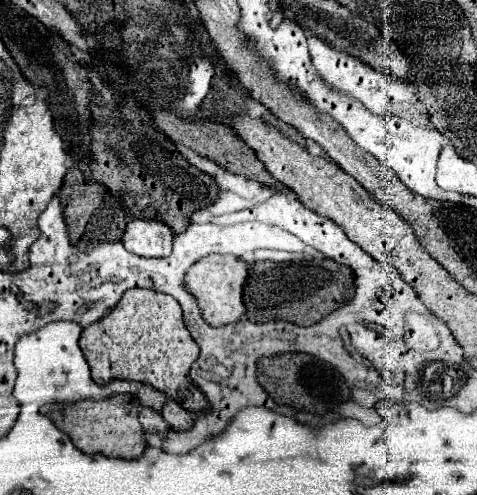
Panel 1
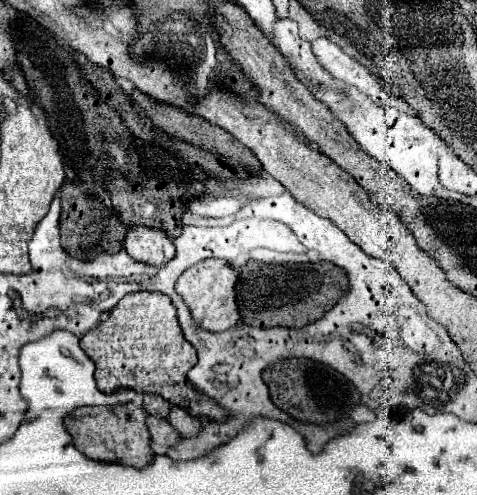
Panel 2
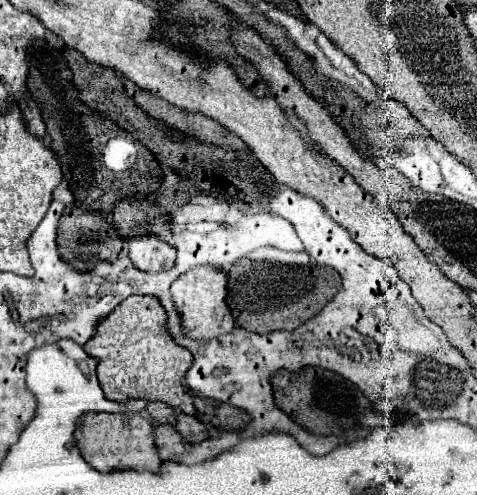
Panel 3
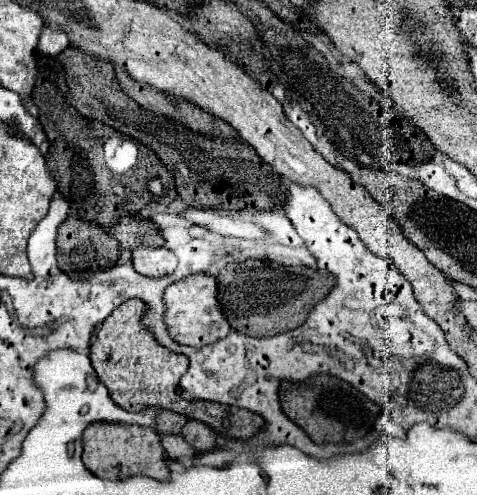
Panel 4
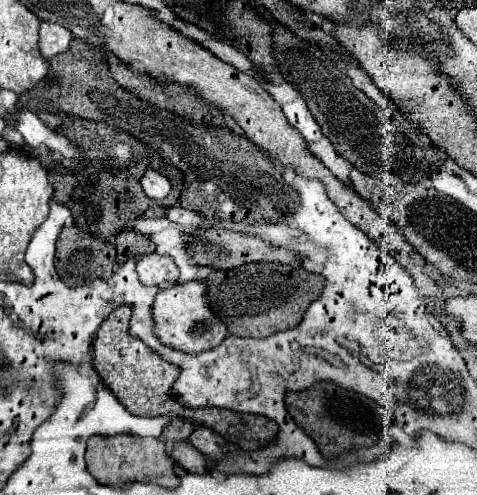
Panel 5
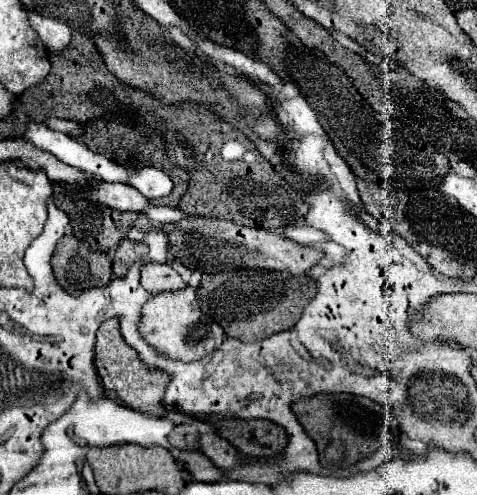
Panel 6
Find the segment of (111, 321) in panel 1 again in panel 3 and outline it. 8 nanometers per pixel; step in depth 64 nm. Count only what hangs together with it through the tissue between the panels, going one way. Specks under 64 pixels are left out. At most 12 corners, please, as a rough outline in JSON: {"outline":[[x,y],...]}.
{"outline":[[152,296],[122,300],[84,350],[108,400],[158,400],[220,430],[250,416],[192,394],[192,354]]}

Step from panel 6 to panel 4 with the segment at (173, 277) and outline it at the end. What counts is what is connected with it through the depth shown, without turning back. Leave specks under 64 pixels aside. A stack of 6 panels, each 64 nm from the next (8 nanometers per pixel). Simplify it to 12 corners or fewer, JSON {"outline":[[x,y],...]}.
{"outline":[[136,248],[136,272],[164,278],[176,270],[176,256],[164,248]]}

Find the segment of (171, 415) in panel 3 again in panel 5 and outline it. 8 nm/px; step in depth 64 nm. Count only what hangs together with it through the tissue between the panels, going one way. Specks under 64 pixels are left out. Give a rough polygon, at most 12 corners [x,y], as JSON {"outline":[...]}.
{"outline":[[186,420],[170,422],[164,442],[188,442],[194,424]]}

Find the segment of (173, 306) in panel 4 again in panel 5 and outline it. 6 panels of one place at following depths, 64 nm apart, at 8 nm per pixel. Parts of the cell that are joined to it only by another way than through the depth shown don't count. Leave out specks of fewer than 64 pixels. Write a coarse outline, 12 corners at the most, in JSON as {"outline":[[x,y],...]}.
{"outline":[[204,282],[160,290],[154,336],[198,354],[226,338]]}

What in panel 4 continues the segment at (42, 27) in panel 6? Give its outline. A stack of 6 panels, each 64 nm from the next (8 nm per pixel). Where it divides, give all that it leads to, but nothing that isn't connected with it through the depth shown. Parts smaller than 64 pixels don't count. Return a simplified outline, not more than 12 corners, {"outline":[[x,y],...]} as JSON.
{"outline":[[44,26],[38,52],[58,56],[70,46],[68,34]]}

